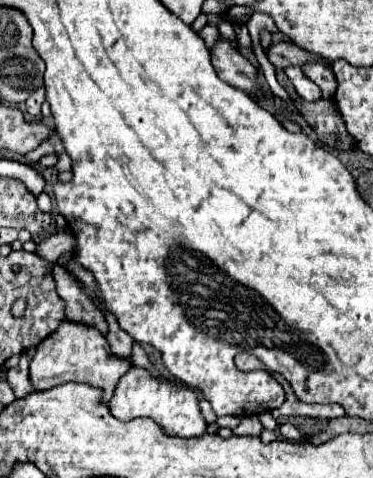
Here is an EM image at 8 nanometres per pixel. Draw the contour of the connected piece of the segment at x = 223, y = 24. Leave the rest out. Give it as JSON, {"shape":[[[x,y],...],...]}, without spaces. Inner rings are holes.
{"shape":[[[223,18],[223,20],[218,25],[218,29],[221,35],[223,35],[224,38],[228,39],[231,44],[238,49],[238,42],[235,37],[235,32],[233,29],[232,22],[229,21],[226,18]]]}

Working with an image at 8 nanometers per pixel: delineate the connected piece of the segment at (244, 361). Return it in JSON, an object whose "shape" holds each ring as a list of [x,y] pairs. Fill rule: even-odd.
{"shape":[[[238,353],[236,355],[236,367],[240,369],[240,371],[256,371],[256,369],[266,369],[264,367],[264,363],[262,361],[258,361],[254,355],[250,355],[250,353]]]}

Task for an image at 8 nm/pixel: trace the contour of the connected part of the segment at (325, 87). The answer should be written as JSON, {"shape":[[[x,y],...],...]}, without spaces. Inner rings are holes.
{"shape":[[[308,63],[302,67],[302,71],[322,89],[322,99],[330,99],[336,91],[336,77],[332,73],[330,63]]]}

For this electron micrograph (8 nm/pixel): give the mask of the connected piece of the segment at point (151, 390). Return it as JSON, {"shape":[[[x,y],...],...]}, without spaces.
{"shape":[[[134,365],[118,383],[114,397],[110,399],[110,413],[120,421],[130,421],[136,417],[154,419],[166,433],[178,437],[198,437],[206,433],[208,423],[200,413],[200,397],[188,385],[154,377],[148,369]]]}

